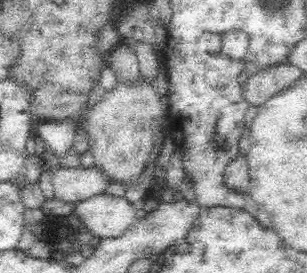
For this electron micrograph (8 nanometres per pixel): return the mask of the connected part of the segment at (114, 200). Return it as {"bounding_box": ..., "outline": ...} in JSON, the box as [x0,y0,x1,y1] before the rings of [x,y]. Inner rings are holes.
{"bounding_box":[73,194,137,239],"outline":[[[99,194],[75,203],[73,212],[100,239],[117,237],[137,220],[136,208],[127,197]]]}

